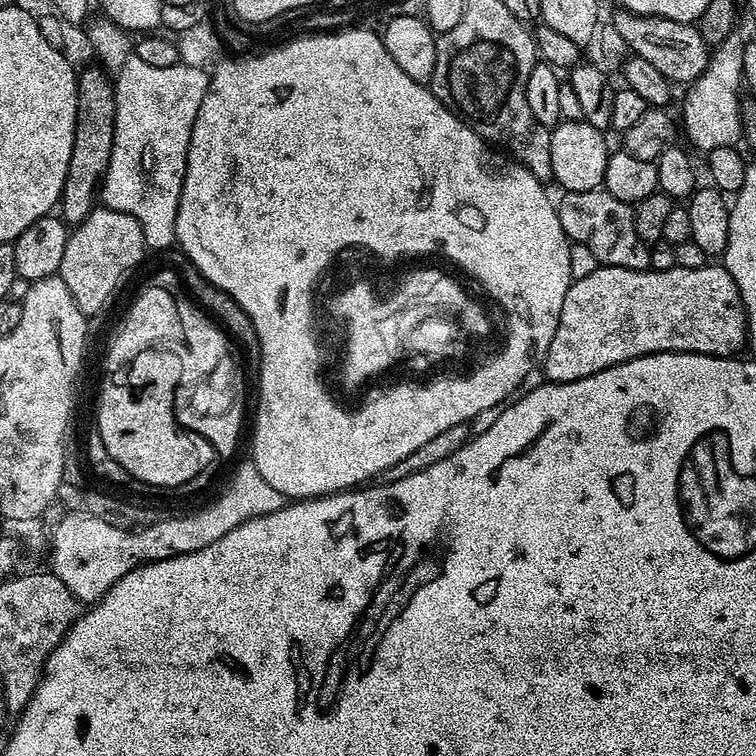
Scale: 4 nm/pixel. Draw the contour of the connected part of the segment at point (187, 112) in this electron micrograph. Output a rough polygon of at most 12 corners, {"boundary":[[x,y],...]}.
{"boundary":[[183,63],[118,70],[98,196],[176,244],[190,134],[209,79]]}

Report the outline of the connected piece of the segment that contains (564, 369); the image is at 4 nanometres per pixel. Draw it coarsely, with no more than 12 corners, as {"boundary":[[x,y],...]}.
{"boundary":[[719,263],[601,266],[566,290],[542,367],[561,384],[659,352],[732,356]]}

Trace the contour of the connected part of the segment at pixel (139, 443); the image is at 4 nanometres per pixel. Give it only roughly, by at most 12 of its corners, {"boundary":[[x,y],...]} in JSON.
{"boundary":[[172,355],[98,388],[94,428],[133,481],[180,488],[213,467],[170,416]]}

